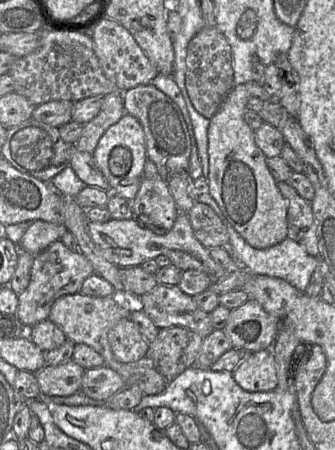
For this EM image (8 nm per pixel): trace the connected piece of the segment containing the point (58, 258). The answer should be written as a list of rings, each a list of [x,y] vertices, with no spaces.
[[[61,240],[55,241],[35,255],[27,288],[18,295],[16,316],[26,327],[48,319],[53,303],[61,296],[80,293],[83,282],[94,273],[90,261],[81,253],[70,250]]]

